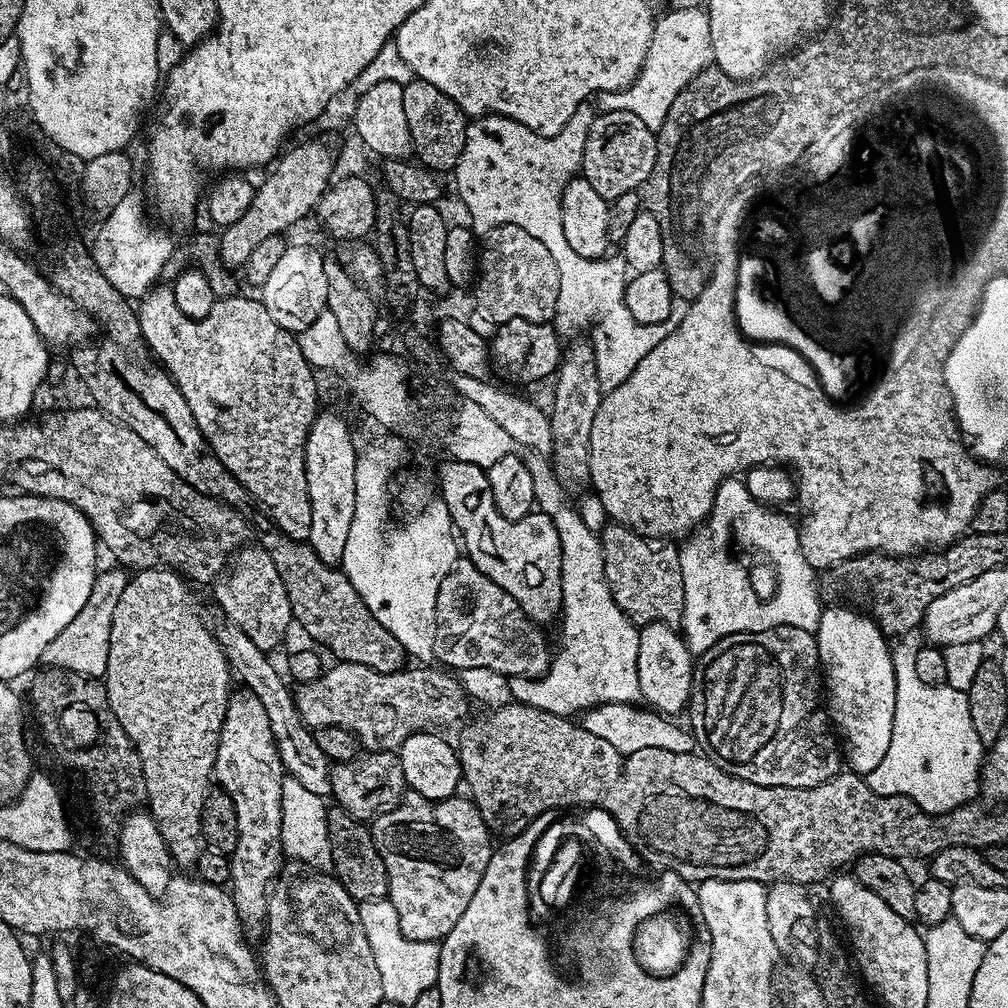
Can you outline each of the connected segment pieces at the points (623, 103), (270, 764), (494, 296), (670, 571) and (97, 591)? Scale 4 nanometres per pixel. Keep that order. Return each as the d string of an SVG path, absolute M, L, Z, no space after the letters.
M703 7L694 9L672 8L664 17L655 21L652 30L652 41L644 59L644 65L635 80L618 92L605 92L597 95L595 107L600 112L610 110L630 110L638 114L652 132L659 132L674 98L699 74L713 63L712 43L710 42L710 22Z
M246 687L233 691L218 738L214 780L230 794L234 814L238 814L238 846L234 846L230 857L230 891L243 931L248 934L261 931L268 915L270 889L280 867L286 863L282 846L282 782L285 778L276 739L270 730L270 718L266 718L258 694Z
M503 224L483 233L478 248L478 271L474 281L476 304L474 310L499 326L510 318L526 318L526 322L555 321L558 306L558 262L538 238L526 234L522 226Z
M610 522L603 532L599 533L600 549L604 559L604 580L610 586L610 594L614 598L617 609L624 612L636 623L636 626L662 622L679 625L684 619L684 579L680 554L675 543L653 542L649 537L640 536L632 528Z
M111 566L99 573L94 582L94 586L90 590L90 596L86 598L86 606L82 606L82 610L78 610L78 618L74 618L74 622L70 622L70 626L66 626L66 630L62 630L62 634L58 634L58 638L54 638L54 642L50 642L50 646L46 646L44 651L43 663L50 668L67 668L70 672L79 672L81 676L89 678L104 678L108 674L108 651L110 650L110 626L114 622L114 606L118 606L118 598L122 598L122 590L126 590L130 579L129 573L119 566Z

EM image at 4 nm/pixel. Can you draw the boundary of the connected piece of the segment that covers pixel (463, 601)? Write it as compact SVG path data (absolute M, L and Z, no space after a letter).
M460 558L438 586L436 599L436 633L434 634L433 657L445 669L489 668L503 676L525 676L535 680L544 675L550 663L550 651L544 645L544 636L539 627L486 574L472 565L471 560Z

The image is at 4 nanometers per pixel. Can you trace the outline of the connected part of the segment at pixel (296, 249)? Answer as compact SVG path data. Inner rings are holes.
M287 245L281 260L273 267L266 282L260 285L259 299L266 306L270 318L288 332L302 332L327 309L329 280L325 272L326 260L312 246ZM261 292L261 293L260 293Z

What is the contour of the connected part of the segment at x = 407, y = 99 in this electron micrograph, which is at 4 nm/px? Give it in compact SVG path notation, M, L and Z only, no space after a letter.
M412 79L402 90L402 111L406 114L406 126L410 126L412 151L423 167L437 173L451 173L460 161L462 150L468 141L469 121L464 111L457 106L438 86L430 86L425 80Z

